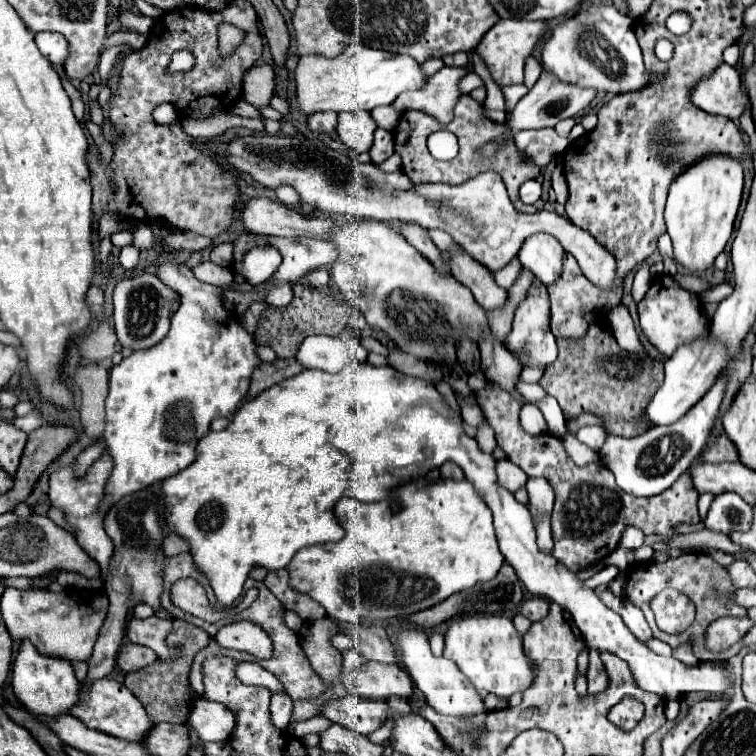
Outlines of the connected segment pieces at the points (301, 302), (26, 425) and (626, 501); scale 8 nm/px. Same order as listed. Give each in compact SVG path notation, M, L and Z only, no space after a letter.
M293 284L293 302L285 308L269 306L259 322L259 330L255 332L255 338L259 344L269 346L277 352L279 358L293 358L297 354L297 348L301 340L309 334L327 334L327 336L339 336L339 332L347 326L347 320L351 318L353 310L349 304L335 300L321 288L307 288L303 284Z
M31 410L27 416L15 418L13 424L15 424L15 428L19 428L19 430L23 430L23 432L29 434L29 432L33 432L37 426L41 426L41 416L39 416L39 412Z
M487 382L481 392L477 392L477 402L481 404L489 426L497 434L497 444L505 450L507 458L513 460L527 476L543 476L555 490L555 508L553 508L553 558L563 562L569 570L579 572L605 556L609 556L621 538L625 526L633 524L645 534L659 534L665 540L673 540L675 526L679 524L699 524L697 514L697 492L689 480L689 474L679 476L679 480L653 498L635 498L623 492L615 476L603 466L585 466L577 468L571 456L567 454L561 438L553 434L533 436L523 430L519 422L519 412L523 400L517 400L511 392L501 388L495 382Z

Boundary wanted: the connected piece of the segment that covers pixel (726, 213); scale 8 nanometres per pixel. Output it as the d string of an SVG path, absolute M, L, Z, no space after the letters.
M711 154L705 156L693 164L689 164L669 186L667 196L667 208L665 208L665 222L667 222L667 234L673 240L673 252L677 262L681 262L685 268L697 272L707 270L713 266L713 260L723 252L727 240L733 232L733 222L737 216L737 208L741 202L743 192L743 166L739 160L727 156L727 154Z

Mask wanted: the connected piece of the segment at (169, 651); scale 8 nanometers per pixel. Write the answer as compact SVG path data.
M151 616L145 620L133 618L129 624L129 630L127 630L127 636L135 644L143 644L143 646L151 648L157 654L157 658L171 660L171 658L179 656L179 648L167 644L167 636L169 636L171 628L173 628L171 620L161 620L157 616Z

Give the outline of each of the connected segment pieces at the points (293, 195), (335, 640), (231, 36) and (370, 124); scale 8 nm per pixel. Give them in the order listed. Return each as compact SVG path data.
M279 186L279 188L275 190L275 193L277 199L285 205L291 206L299 204L300 197L291 186Z
M335 634L335 636L331 636L331 646L335 646L341 652L345 652L349 648L355 648L355 642L345 634Z
M222 23L219 25L219 49L222 49L223 58L233 54L235 49L242 43L244 35L244 31L231 24Z
M341 112L337 136L355 152L369 152L377 124L369 112Z

